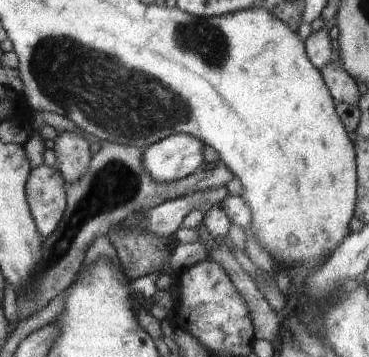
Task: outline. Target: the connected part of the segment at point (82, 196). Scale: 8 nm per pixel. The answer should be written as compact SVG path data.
M47 111L39 115L58 133L79 132L90 143L93 155L85 176L77 182L66 185L67 206L64 217L51 236L43 239L39 263L32 270L28 286L16 299L19 306L19 322L46 308L55 297L72 285L97 235L107 234L109 229L130 220L138 209L147 210L198 190L227 186L235 178L235 175L218 161L213 167L198 168L185 178L171 182L155 182L144 169L142 163L144 149L112 142L99 143L89 134L79 131L66 117Z

